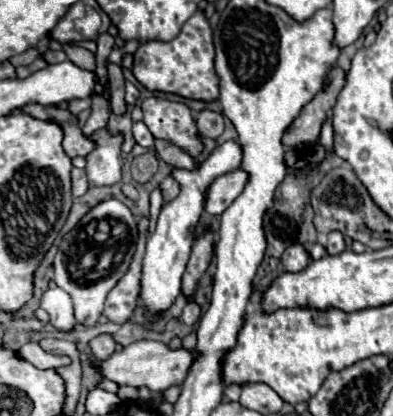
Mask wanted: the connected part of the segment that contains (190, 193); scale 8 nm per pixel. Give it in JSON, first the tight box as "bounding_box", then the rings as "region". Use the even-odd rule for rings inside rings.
{"bounding_box":[141,140,243,318],"region":[[[227,140],[227,142],[219,144],[197,168],[193,168],[193,170],[181,170],[179,168],[173,172],[173,178],[179,182],[181,192],[169,204],[163,204],[161,214],[157,218],[155,232],[153,232],[153,236],[147,238],[147,250],[143,256],[141,300],[143,300],[147,316],[155,318],[163,310],[167,310],[175,302],[175,298],[179,296],[181,276],[185,272],[191,244],[195,240],[195,226],[197,226],[197,222],[205,210],[203,208],[205,194],[207,194],[207,190],[215,178],[219,178],[221,174],[237,170],[241,166],[241,158],[243,158],[243,148],[241,148],[239,140]]]}

